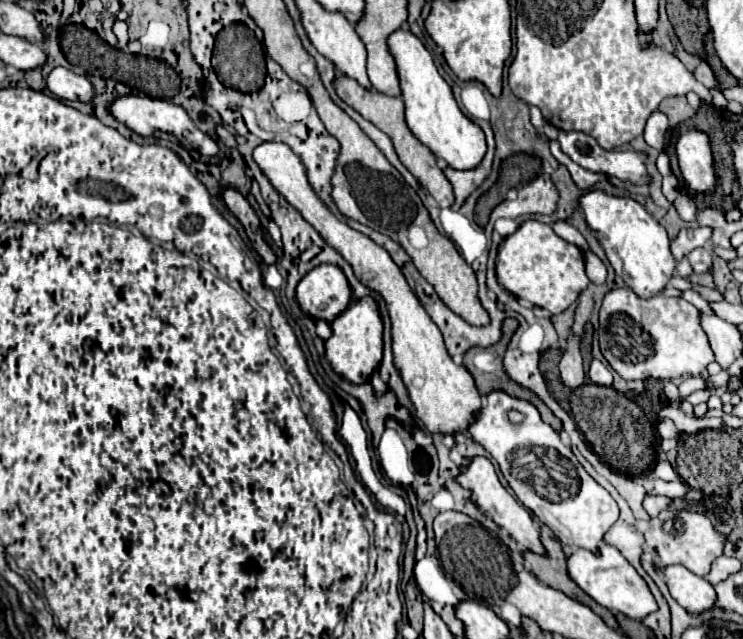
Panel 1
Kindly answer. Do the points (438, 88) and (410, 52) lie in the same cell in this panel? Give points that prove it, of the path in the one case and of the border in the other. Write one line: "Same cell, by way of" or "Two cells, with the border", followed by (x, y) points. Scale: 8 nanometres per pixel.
Same cell, by way of (424, 72)

